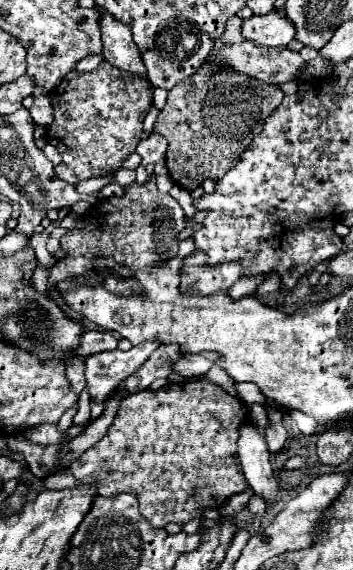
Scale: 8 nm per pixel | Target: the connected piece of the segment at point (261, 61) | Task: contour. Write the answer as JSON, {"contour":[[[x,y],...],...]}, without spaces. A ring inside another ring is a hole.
{"contour":[[[232,17],[226,25],[224,35],[220,39],[216,39],[214,49],[210,53],[210,59],[216,57],[214,63],[234,67],[240,73],[246,73],[246,75],[256,77],[258,81],[270,83],[270,85],[282,85],[286,81],[292,81],[306,69],[306,61],[300,57],[298,51],[290,51],[288,47],[256,47],[254,43],[244,39],[240,35],[240,23],[242,21],[238,17]]]}

